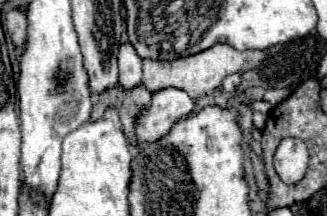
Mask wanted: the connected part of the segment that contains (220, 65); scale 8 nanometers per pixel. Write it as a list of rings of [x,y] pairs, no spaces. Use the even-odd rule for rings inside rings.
[[[215,44],[199,54],[187,56],[187,58],[177,58],[177,60],[143,60],[143,86],[149,92],[157,92],[163,88],[179,88],[191,94],[191,98],[203,98],[211,92],[215,92],[221,86],[221,80],[227,74],[233,72],[245,72],[251,68],[257,68],[259,62],[265,58],[265,52],[261,50],[245,50],[239,52],[227,44]]]

